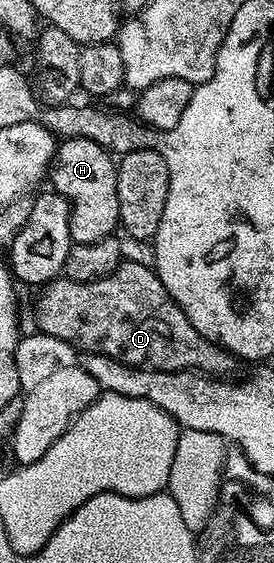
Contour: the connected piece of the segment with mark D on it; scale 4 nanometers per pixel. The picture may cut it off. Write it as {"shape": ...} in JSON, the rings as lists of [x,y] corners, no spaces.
{"shape":[[[122,261],[113,273],[94,282],[76,282],[58,276],[52,282],[44,283],[41,292],[37,298],[36,329],[42,334],[69,343],[86,355],[102,354],[126,362],[129,366],[144,366],[150,370],[192,370],[205,376],[229,376],[239,366],[238,359],[229,351],[222,350],[220,346],[207,340],[207,336],[195,332],[195,324],[191,324],[183,308],[175,304],[152,266]]]}

